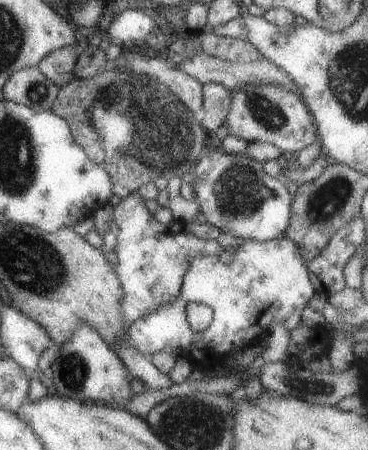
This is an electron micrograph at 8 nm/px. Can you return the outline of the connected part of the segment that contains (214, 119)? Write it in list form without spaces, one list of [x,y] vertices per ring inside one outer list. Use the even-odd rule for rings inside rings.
[[[207,82],[202,84],[202,104],[204,117],[201,125],[206,131],[215,131],[224,123],[230,106],[231,92],[222,85]]]

